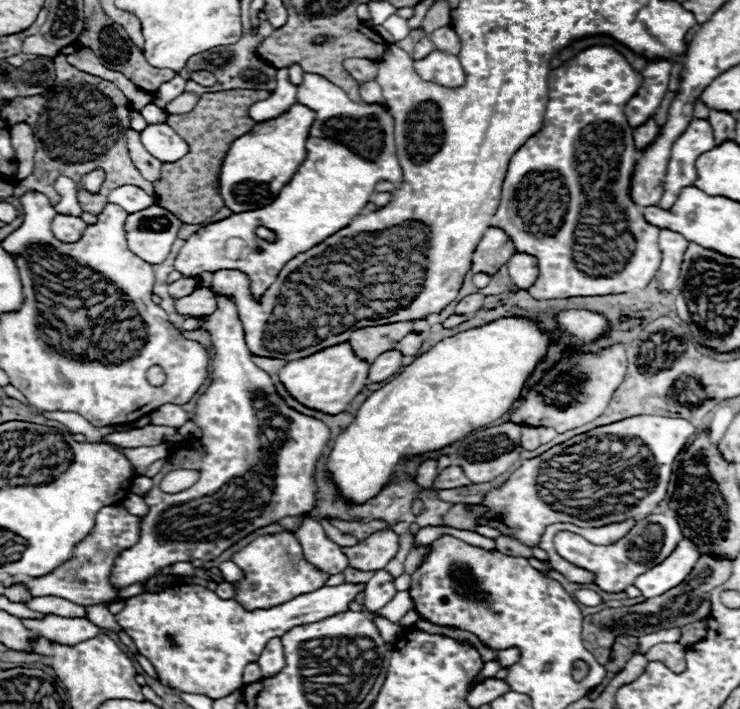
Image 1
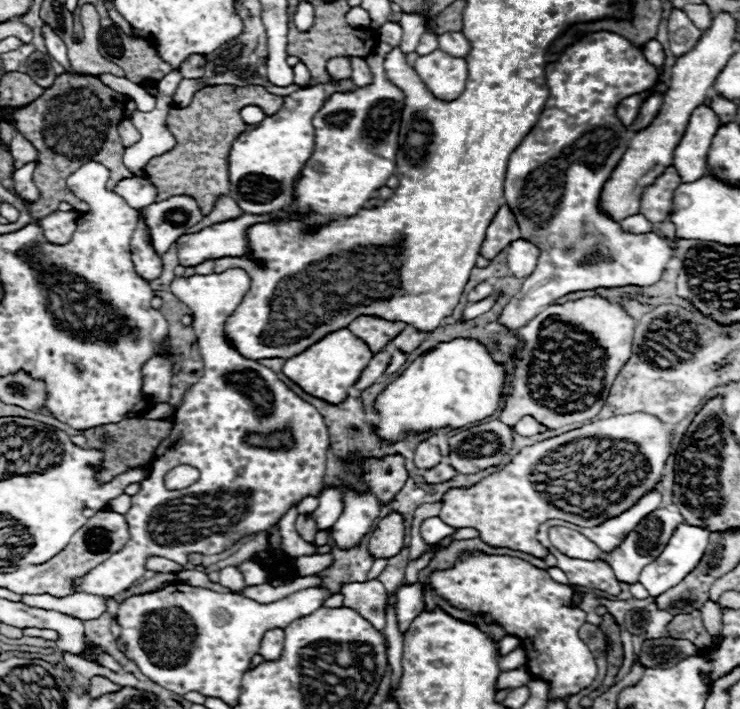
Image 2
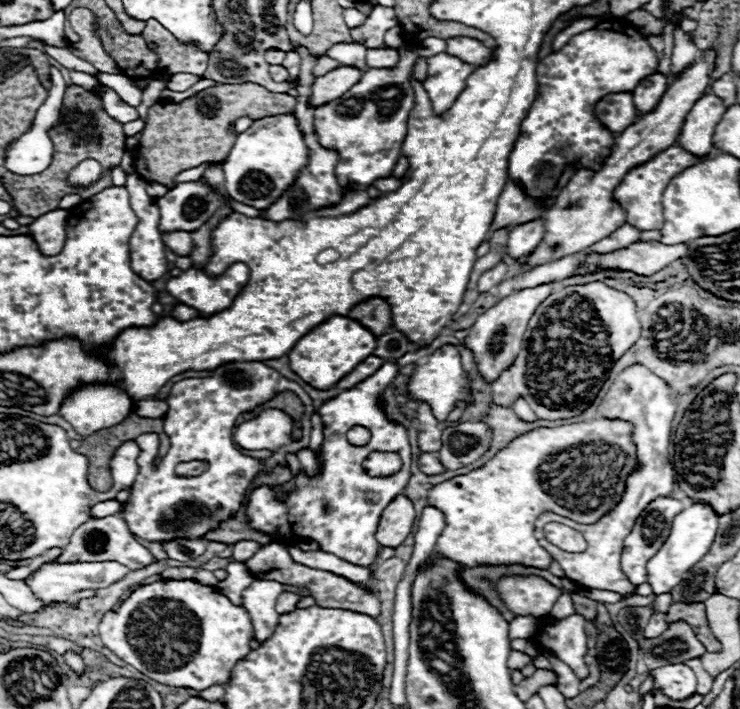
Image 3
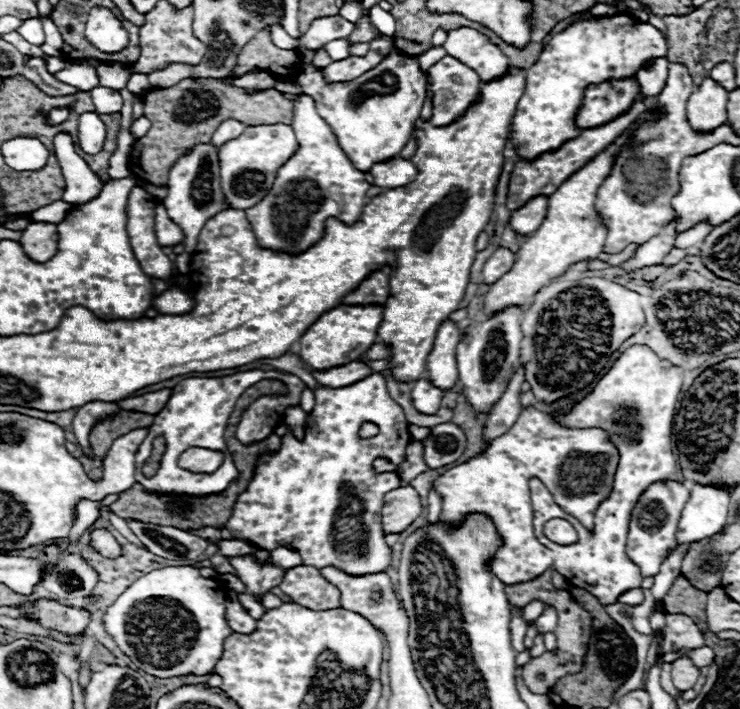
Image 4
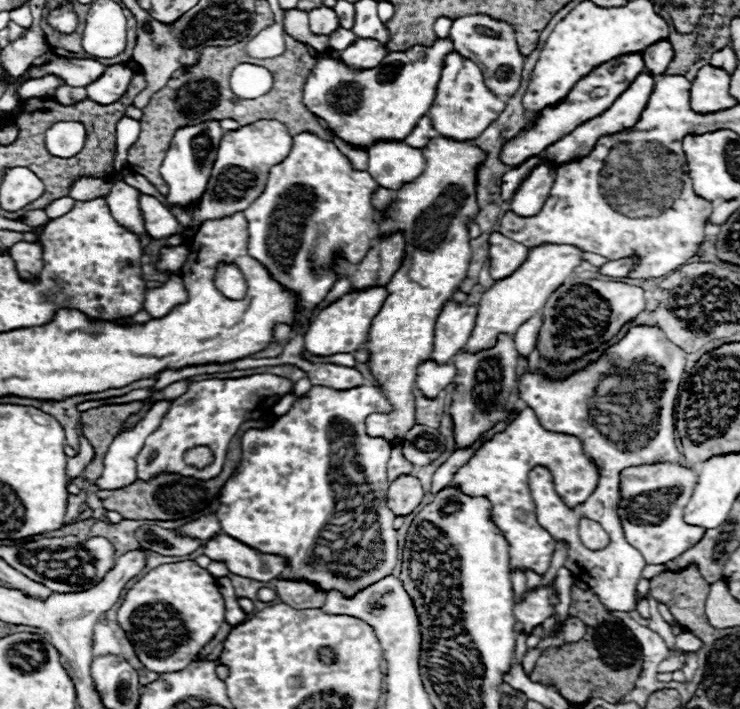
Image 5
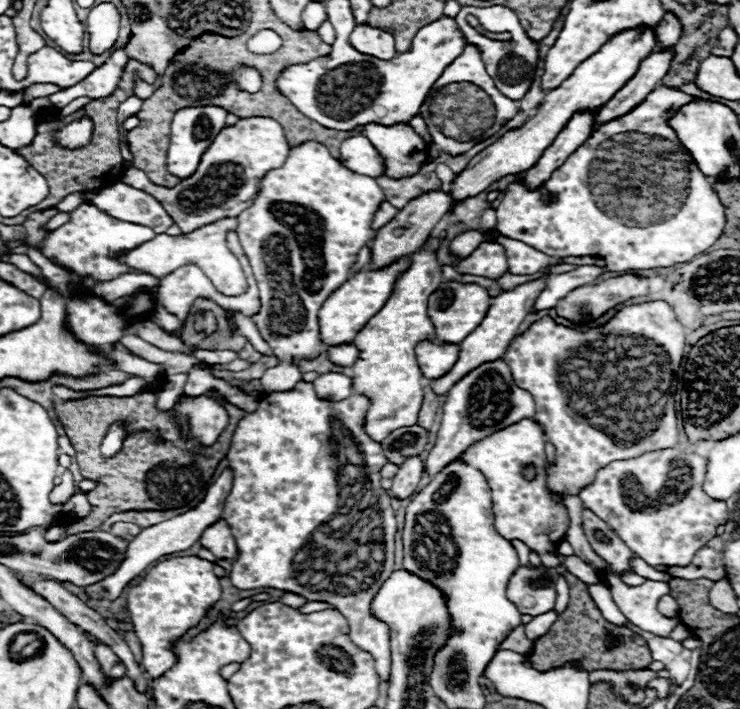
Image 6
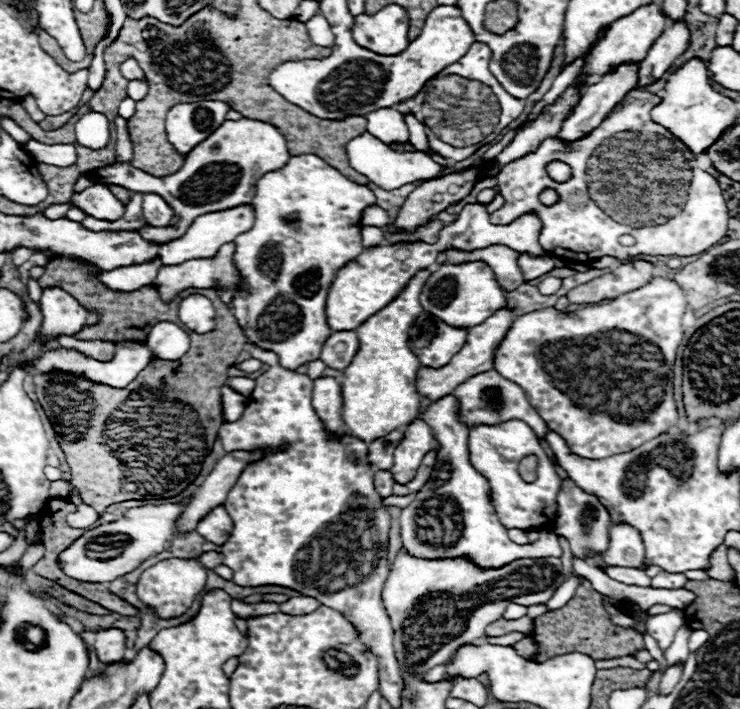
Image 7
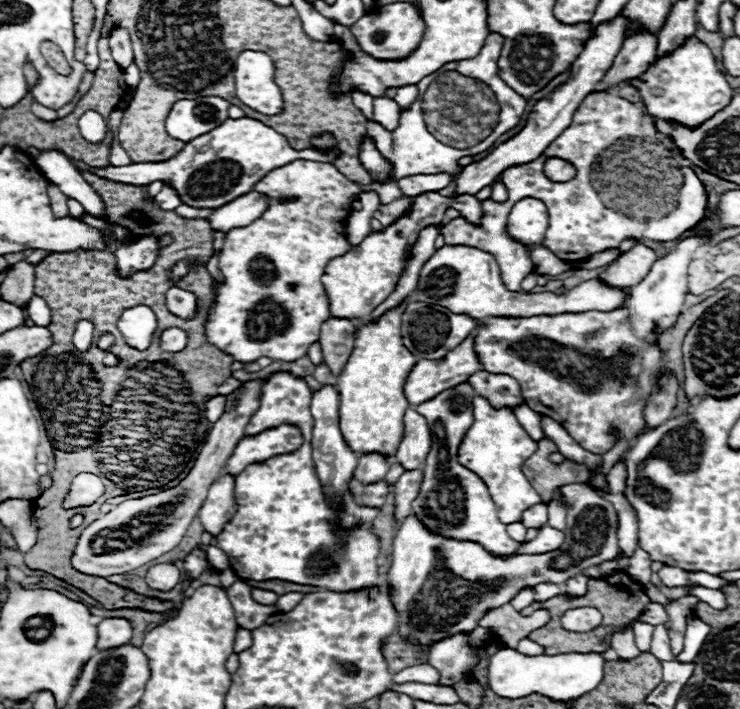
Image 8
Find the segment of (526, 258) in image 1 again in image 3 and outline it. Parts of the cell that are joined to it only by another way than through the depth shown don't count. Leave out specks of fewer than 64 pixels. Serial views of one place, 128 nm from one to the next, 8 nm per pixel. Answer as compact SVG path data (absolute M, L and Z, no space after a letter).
M536 218L536 220L514 226L508 238L508 254L516 260L528 256L528 252L536 248L542 236L544 236L544 218Z

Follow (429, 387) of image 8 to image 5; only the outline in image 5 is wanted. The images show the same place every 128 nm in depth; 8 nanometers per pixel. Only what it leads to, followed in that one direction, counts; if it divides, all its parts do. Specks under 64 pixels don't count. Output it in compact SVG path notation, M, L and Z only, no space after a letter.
M540 246L532 248L528 252L528 260L516 270L512 276L506 276L498 280L492 288L488 288L478 304L478 316L476 316L476 328L472 336L468 338L464 352L482 352L492 348L498 342L498 334L510 334L514 336L516 330L532 318L538 310L544 308L548 296L564 284L566 276L574 272L574 268L582 262L582 252L572 246Z

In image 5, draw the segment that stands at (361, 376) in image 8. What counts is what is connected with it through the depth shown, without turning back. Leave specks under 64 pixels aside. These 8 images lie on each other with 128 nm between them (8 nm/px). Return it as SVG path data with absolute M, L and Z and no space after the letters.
M436 136L430 140L428 146L424 146L424 158L428 160L424 174L412 182L406 184L398 190L394 206L388 210L388 218L378 222L382 234L404 230L406 236L406 258L402 268L392 276L388 282L388 300L382 304L382 312L372 320L372 330L368 334L368 344L364 348L370 352L368 358L368 368L374 380L378 380L380 392L388 398L392 412L388 414L370 414L366 422L366 432L368 436L384 438L388 442L398 442L408 428L414 426L414 416L416 416L416 396L414 396L414 386L416 386L416 368L420 360L428 360L432 354L434 346L434 324L436 318L444 306L446 300L452 298L452 292L460 286L460 282L466 278L466 270L470 264L470 238L466 230L466 222L476 216L478 204L476 204L476 190L474 190L474 168L484 160L484 152L472 142L456 142L448 140L442 136Z

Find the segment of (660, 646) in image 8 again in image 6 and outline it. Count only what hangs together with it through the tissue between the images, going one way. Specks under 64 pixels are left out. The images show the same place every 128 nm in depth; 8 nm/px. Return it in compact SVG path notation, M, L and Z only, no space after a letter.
M606 574L606 580L612 584L610 592L620 608L620 612L638 628L652 632L656 636L670 636L670 632L680 624L678 617L667 618L657 610L658 598L670 592L668 582L650 582L642 586L626 586L616 574Z

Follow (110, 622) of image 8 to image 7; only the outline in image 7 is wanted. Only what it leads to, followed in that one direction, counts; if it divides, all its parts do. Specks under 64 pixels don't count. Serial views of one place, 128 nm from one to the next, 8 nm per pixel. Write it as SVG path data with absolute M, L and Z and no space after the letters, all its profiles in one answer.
M108 628L94 634L94 652L104 662L120 662L126 652L126 634L120 628Z

